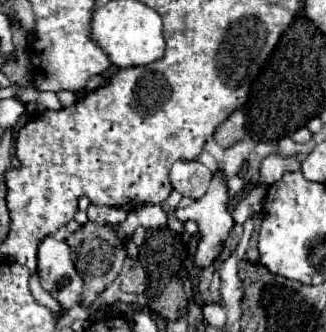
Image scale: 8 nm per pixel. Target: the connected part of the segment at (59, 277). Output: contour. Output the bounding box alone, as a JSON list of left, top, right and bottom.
[37,236,83,314]

